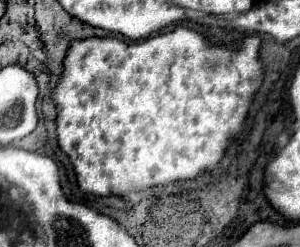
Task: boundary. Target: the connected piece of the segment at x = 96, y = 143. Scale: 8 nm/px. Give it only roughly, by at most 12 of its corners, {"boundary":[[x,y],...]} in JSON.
{"boundary":[[262,39],[70,43],[82,193],[194,181],[242,131]]}

